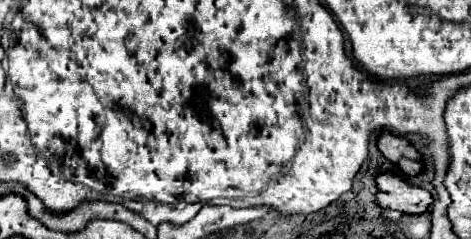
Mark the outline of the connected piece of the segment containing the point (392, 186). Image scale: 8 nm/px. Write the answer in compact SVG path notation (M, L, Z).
M383 173L377 177L377 205L385 209L395 209L403 213L413 213L421 215L429 209L433 203L433 197L427 189L413 187L405 183L399 175L395 173Z

